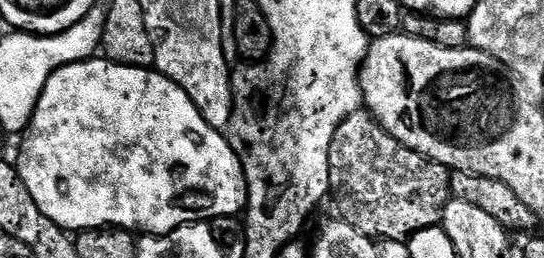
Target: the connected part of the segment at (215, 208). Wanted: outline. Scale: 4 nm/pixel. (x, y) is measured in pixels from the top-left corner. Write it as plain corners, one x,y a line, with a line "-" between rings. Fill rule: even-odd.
106,59
74,61
72,65
61,67
51,76
49,83
45,83
45,91
41,91
41,99
33,111
33,119
22,134
21,140
23,150
19,153
19,161
17,160
19,178
25,183
29,195
33,195
33,203
37,203
40,211
53,223
68,231
114,227
138,231
143,235
162,235
172,233
182,225
192,225
194,221
207,223
219,216
239,217
247,207
247,180
239,157
226,136
220,130
209,127
209,123
205,123
193,99
189,99
189,95
185,95
185,91
181,91
177,83
173,83
165,75
156,73
151,67
138,69

